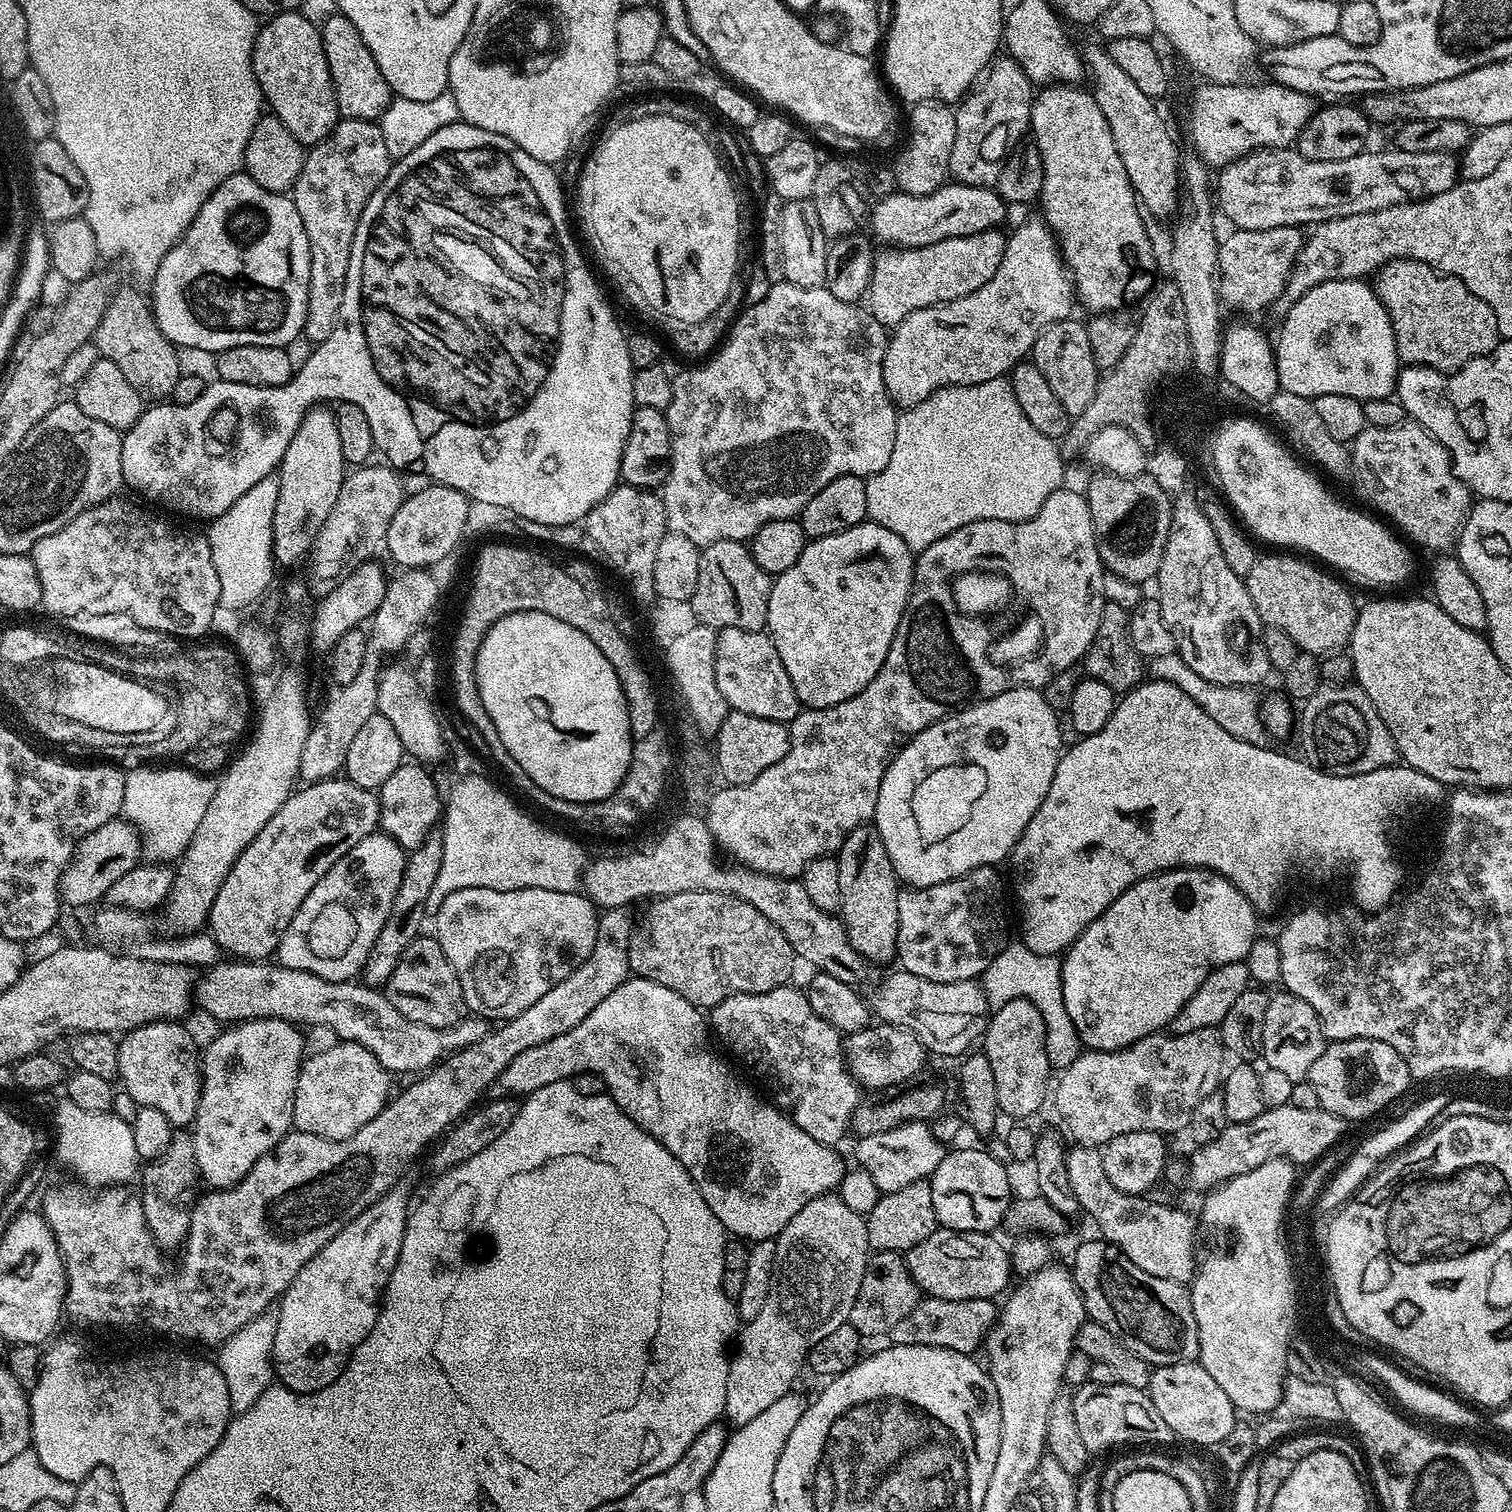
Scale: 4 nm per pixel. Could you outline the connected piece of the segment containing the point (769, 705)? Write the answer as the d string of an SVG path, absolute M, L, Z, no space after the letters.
M719 629L716 633L714 678L731 711L781 722L791 722L802 711L790 674L786 674L786 666L782 666L782 658L778 658L778 650L767 631Z

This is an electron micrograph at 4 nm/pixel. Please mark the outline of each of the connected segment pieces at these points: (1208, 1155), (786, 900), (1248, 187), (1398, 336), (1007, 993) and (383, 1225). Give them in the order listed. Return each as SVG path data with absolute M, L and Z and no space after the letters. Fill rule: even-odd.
M1283 1104L1277 1108L1265 1107L1264 1112L1258 1114L1258 1118L1254 1118L1250 1122L1229 1124L1222 1134L1218 1134L1218 1138L1214 1138L1214 1142L1199 1145L1195 1149L1196 1153L1190 1158L1187 1157L1186 1164L1190 1169L1190 1184L1192 1180L1192 1184L1196 1188L1204 1188L1203 1190L1219 1188L1230 1178L1238 1178L1238 1174L1250 1174L1250 1170L1281 1158L1291 1160L1296 1166L1301 1166L1300 1164L1311 1166L1345 1139L1344 1128L1346 1128L1346 1121L1342 1117L1338 1114L1330 1114L1322 1107L1318 1110L1298 1110L1298 1106L1293 1104Z
M703 815L680 816L661 834L660 841L645 852L628 852L625 856L604 856L596 861L593 859L584 869L582 891L600 910L628 908L635 900L647 901L649 898L673 896L679 892L728 892L731 896L750 902L750 906L762 910L762 914L766 914L766 918L770 918L770 922L774 922L774 926L778 926L778 930L782 930L784 937L792 943L793 953L799 959L801 956L806 963L813 964L816 972L834 974L834 978L853 986L868 984L872 979L873 981L877 979L877 969L856 952L854 946L850 946L850 938L844 929L843 920L839 915L818 910L818 906L814 906L814 901L810 899L810 894L806 894L803 882L796 878L755 872L735 862L723 864L716 857L716 852L718 853L718 845L711 830L708 829L707 819Z
M1295 147L1259 148L1246 154L1226 167L1219 169L1214 180L1214 200L1224 211L1233 229L1270 230L1278 226L1300 228L1315 226L1333 220L1346 218L1350 214L1366 214L1374 210L1386 210L1390 206L1411 204L1414 200L1426 200L1450 190L1458 183L1458 160L1453 153L1406 154L1399 150L1392 152L1359 152L1354 158L1342 158L1342 162L1314 162L1297 152Z
M1391 260L1374 273L1374 287L1376 297L1387 310L1392 323L1401 365L1433 368L1446 373L1456 372L1474 358L1490 354L1501 343L1498 318L1494 318L1494 310L1490 310L1490 306L1486 306L1486 302L1482 302L1482 298L1478 298L1478 294L1471 292L1461 280L1443 275L1428 264L1417 260Z
M1023 942L1005 943L1004 949L990 962L982 977L982 987L989 1005L999 1006L1011 1000L1029 1000L1044 1019L1044 1045L1049 1065L1053 1069L1068 1068L1080 1057L1082 1045L1078 1030L1074 1030L1074 1022L1070 1022L1070 1014L1066 1014L1066 1002L1062 998L1062 974L1059 955L1043 956L1034 954Z
M403 1186L391 1188L382 1198L378 1198L358 1218L354 1218L294 1278L291 1286L285 1290L278 1304L278 1334L274 1334L272 1347L272 1366L274 1376L284 1387L292 1392L317 1392L330 1382L339 1378L353 1350L364 1341L366 1334L374 1326L382 1307L384 1289L388 1287L388 1279L398 1262L398 1254L402 1250L402 1238L408 1225L410 1203L408 1192Z

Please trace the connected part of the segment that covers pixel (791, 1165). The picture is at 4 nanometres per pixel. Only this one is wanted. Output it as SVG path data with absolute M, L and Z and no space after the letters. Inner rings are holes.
M630 978L622 986L618 986L618 990L614 990L614 994L610 994L605 1000L598 1002L598 1006L594 1006L594 1010L590 1010L590 1014L586 1014L586 1018L582 1018L582 1022L578 1022L578 1026L574 1026L574 1030L566 1030L566 1034L558 1034L558 1038L550 1038L550 1042L542 1042L542 1046L530 1046L530 1050L518 1054L518 1058L514 1058L514 1062L510 1062L510 1066L506 1066L506 1070L502 1070L502 1074L498 1074L490 1092L496 1098L507 1096L526 1098L534 1090L542 1090L542 1086L550 1086L559 1080L571 1081L576 1078L572 1076L580 1076L583 1072L593 1072L594 1075L600 1076L601 1082L608 1087L605 1088L607 1095L612 1097L624 1114L629 1116L635 1124L642 1126L642 1130L650 1133L658 1143L666 1146L666 1150L670 1150L670 1154L674 1154L674 1158L678 1158L678 1162L682 1162L682 1166L698 1186L706 1206L710 1206L710 1210L714 1210L714 1218L718 1218L718 1222L722 1222L725 1233L744 1242L775 1240L781 1230L790 1222L790 1218L794 1218L794 1214L798 1214L798 1210L802 1210L802 1206L806 1206L806 1202L810 1202L816 1196L839 1189L846 1165L844 1165L843 1158L836 1153L835 1147L822 1145L814 1138L810 1138L810 1134L806 1134L806 1130L793 1124L775 1104L767 1099L759 1100L750 1085L743 1084L734 1073L728 1072L727 1066L712 1053L712 1048L708 1045L708 1036L710 1040L710 1028L706 1023L705 1013L701 1009L695 1008L690 1002L686 1002L686 998L682 998L682 994L674 994L674 990L653 980Z

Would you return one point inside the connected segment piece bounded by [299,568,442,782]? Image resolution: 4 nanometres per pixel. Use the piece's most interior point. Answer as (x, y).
(410, 598)

